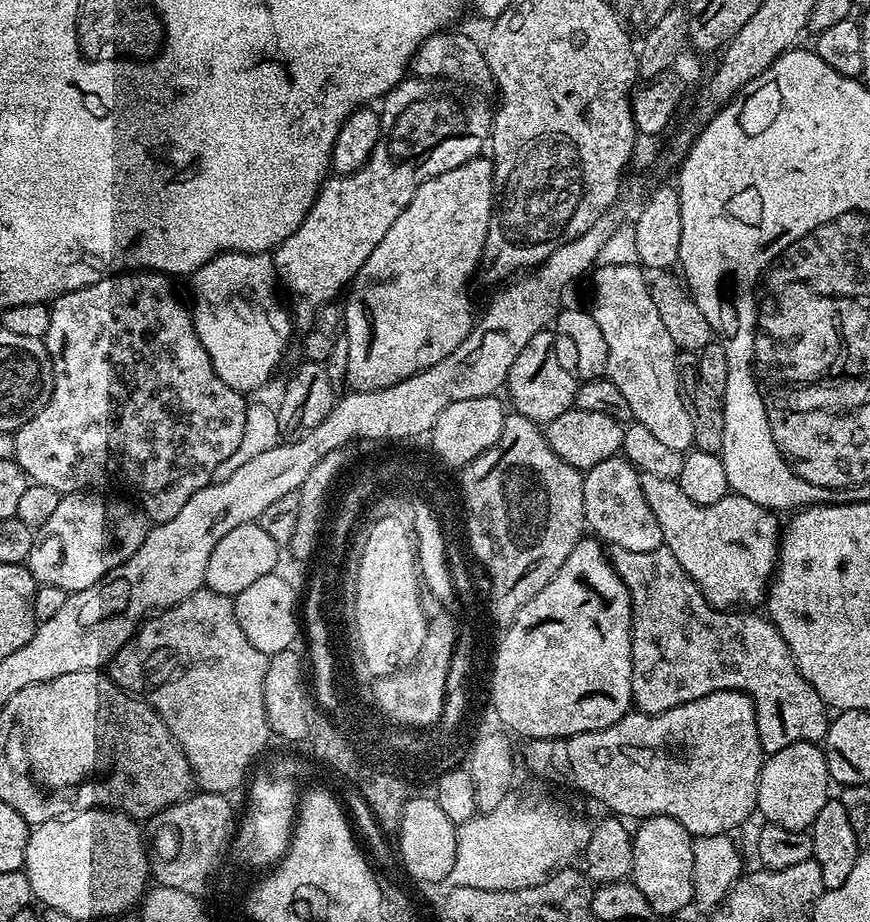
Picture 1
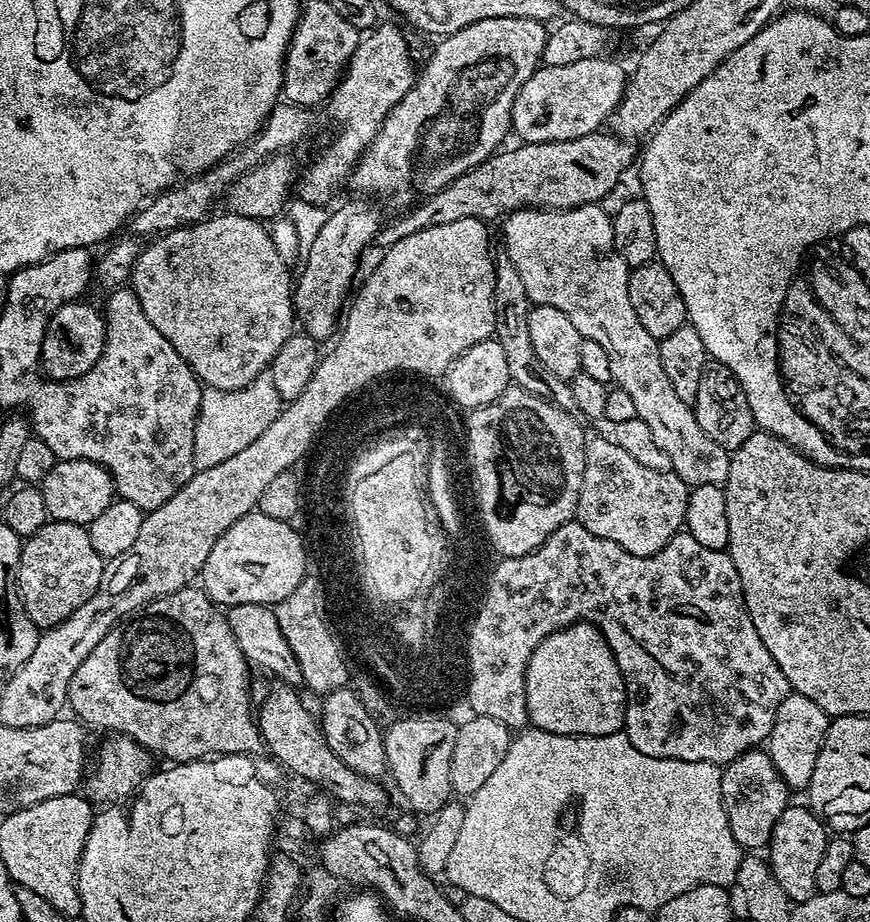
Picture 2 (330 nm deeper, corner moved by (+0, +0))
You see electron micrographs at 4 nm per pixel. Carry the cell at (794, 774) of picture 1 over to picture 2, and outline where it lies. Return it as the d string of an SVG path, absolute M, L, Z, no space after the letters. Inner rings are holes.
M789 691L786 702L778 706L778 718L768 735L766 751L789 789L807 789L814 774L814 762L818 762L818 754L824 745L824 736L828 733L829 723L830 718L824 713L822 706L810 702L810 698L797 692Z

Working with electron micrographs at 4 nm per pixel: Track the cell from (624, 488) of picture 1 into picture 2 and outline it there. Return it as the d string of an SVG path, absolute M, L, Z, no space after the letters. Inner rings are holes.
M611 438L589 439L586 444L586 466L582 490L578 494L575 519L582 526L586 526L590 534L598 534L598 538L610 538L610 542L618 542L618 546L622 546L622 550L630 554L652 556L662 551L670 542L670 538L684 528L689 491L690 485L682 478L678 478L675 472L659 472L640 465Z

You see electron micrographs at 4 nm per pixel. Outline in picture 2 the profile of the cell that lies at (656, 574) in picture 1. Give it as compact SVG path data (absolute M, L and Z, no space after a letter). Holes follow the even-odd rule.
M579 522L558 526L558 530L554 530L554 534L550 534L550 538L546 538L542 546L538 546L530 554L510 558L507 564L503 564L496 571L488 602L472 634L472 699L466 702L467 707L475 715L494 718L494 722L502 722L510 730L523 729L529 723L526 710L526 666L534 650L559 628L577 622L596 625L606 638L618 662L618 670L624 679L624 688L628 691L628 707L624 710L626 735L635 748L642 750L642 754L650 754L654 758L670 758L682 762L710 762L723 766L729 764L731 760L736 760L743 752L759 749L767 741L770 730L778 718L778 706L786 702L790 689L786 682L786 674L778 670L778 662L770 658L770 650L766 650L762 638L758 638L758 630L754 630L754 622L750 622L750 614L746 610L742 594L742 582L738 578L738 570L734 570L734 562L728 557L727 551L709 550L707 546L701 546L687 530L681 530L670 538L670 542L662 551L652 556L635 556L622 550L618 542L610 542L610 538L598 538L598 534L590 534L590 530L586 530L586 526L582 526Z

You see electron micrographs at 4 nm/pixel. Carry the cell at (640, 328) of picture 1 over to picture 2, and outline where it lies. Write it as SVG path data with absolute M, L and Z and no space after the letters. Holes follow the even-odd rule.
M587 204L577 208L517 208L509 212L504 220L504 246L507 256L514 262L522 283L526 285L526 294L533 304L554 306L554 310L562 310L578 334L586 340L593 340L602 345L602 350L610 354L610 370L615 387L626 390L630 398L634 398L634 406L638 410L639 420L650 426L658 446L666 450L672 463L672 471L692 488L698 486L723 486L730 474L730 454L702 426L698 426L698 418L693 405L682 402L678 398L674 386L670 386L670 378L666 378L666 370L662 370L660 342L655 340L638 322L638 314L634 314L634 306L630 306L628 293L627 262L620 256L614 242L614 226L612 216L600 204Z

